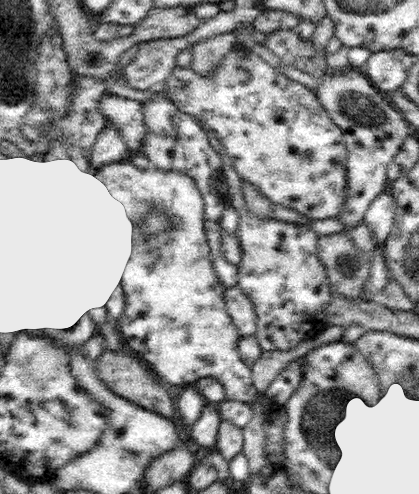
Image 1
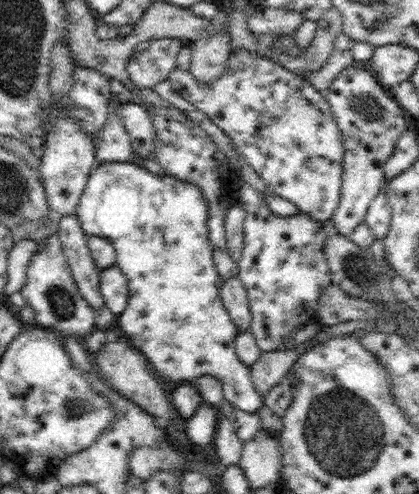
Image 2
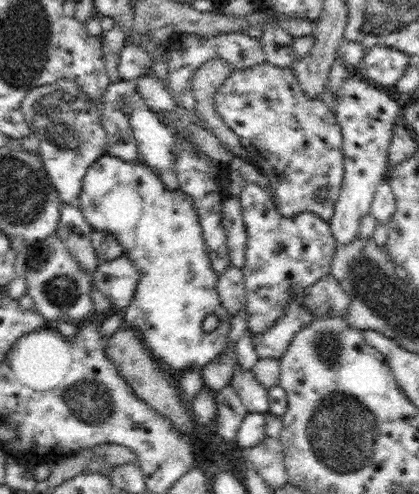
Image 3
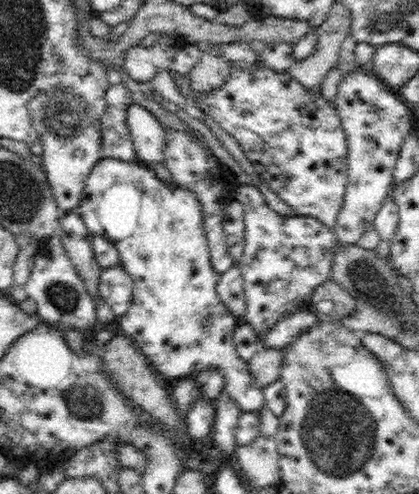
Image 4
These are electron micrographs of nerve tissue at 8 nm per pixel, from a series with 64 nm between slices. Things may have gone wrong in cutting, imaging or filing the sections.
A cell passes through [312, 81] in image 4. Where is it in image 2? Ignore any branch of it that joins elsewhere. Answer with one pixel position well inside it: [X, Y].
[331, 26]

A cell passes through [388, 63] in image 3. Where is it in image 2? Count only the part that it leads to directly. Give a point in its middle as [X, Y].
[392, 64]

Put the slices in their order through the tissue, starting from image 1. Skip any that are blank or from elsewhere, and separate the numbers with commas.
1, 2, 4, 3

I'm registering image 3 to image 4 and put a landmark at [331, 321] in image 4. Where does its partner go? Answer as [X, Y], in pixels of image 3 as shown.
[331, 323]

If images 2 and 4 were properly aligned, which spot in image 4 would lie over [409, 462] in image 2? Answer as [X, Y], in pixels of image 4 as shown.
[402, 462]

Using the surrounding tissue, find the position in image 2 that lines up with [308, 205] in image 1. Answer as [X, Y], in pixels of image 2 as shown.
[311, 204]

